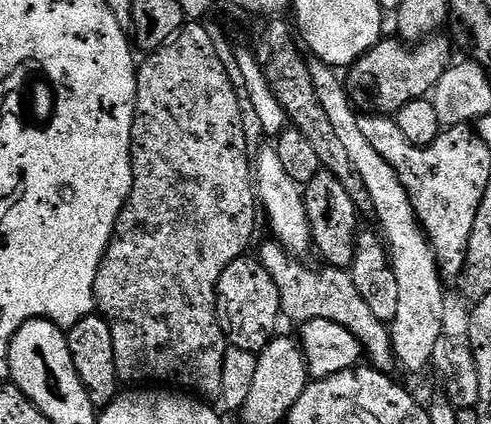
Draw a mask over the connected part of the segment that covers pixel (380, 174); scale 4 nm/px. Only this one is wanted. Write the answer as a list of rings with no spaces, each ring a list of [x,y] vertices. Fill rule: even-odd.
[[[318,61],[312,62],[310,68],[311,75],[315,78],[319,100],[327,114],[327,121],[337,131],[341,145],[345,145],[349,153],[349,161],[353,161],[353,169],[357,169],[361,181],[365,181],[365,189],[369,189],[371,205],[374,208],[373,215],[379,218],[379,223],[383,226],[382,234],[385,236],[385,243],[393,260],[399,290],[397,317],[389,327],[395,362],[407,371],[425,369],[427,371],[432,366],[431,358],[437,339],[445,333],[445,327],[443,327],[443,310],[447,307],[446,301],[443,300],[445,279],[439,269],[437,252],[428,232],[421,226],[421,219],[417,214],[411,192],[404,187],[398,173],[383,160],[377,153],[377,149],[373,149],[371,142],[361,134],[361,129],[357,125],[359,115],[353,103],[351,108],[351,103],[347,100],[347,91],[339,84],[339,79],[335,76],[338,74],[327,64]]]

